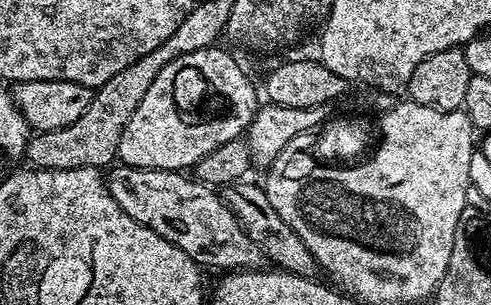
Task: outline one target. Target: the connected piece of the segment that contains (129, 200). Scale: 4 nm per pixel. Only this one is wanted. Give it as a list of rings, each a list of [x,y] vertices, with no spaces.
[[[118,164],[108,170],[107,184],[124,213],[131,215],[135,223],[151,227],[155,235],[163,235],[167,243],[175,243],[179,251],[187,251],[196,265],[206,270],[240,271],[259,269],[266,264],[263,251],[251,243],[251,235],[243,231],[222,194],[192,176],[171,169],[144,169]]]

